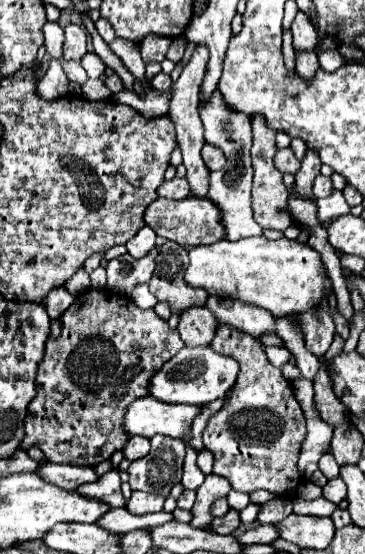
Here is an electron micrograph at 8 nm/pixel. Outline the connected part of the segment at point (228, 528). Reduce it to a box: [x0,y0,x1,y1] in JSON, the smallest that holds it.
[210,510,240,534]

